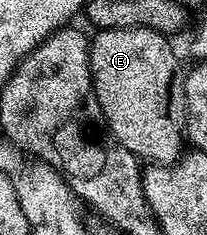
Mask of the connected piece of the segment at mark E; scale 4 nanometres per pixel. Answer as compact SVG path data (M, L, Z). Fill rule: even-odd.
M104 28L94 35L89 40L91 81L110 139L148 165L175 163L185 148L187 103L170 39L153 28Z

